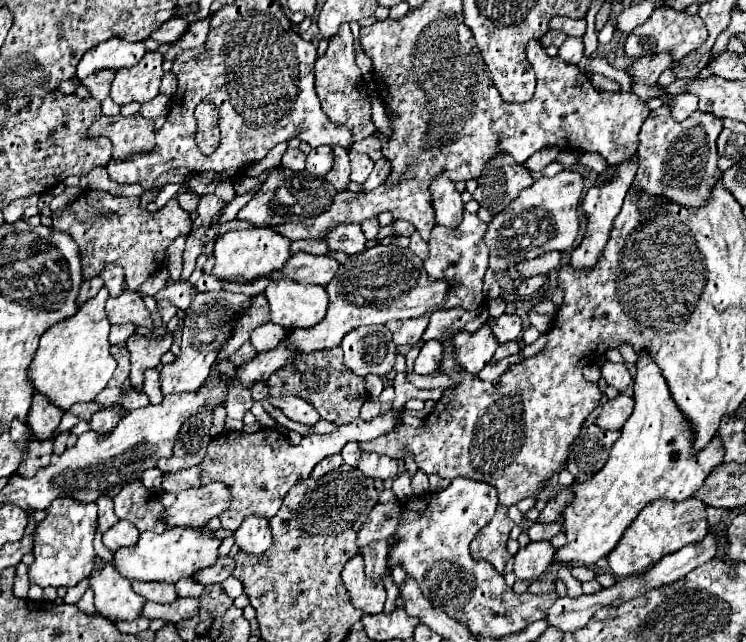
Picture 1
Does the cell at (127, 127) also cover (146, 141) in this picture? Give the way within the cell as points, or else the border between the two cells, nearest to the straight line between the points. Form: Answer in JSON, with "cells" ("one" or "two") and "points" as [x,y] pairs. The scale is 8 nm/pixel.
{"cells":"one","points":[[133,130]]}

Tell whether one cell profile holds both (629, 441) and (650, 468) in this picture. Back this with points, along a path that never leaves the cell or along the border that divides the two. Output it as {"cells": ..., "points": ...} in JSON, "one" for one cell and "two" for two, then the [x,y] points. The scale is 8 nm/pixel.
{"cells":"one","points":[[634,460]]}

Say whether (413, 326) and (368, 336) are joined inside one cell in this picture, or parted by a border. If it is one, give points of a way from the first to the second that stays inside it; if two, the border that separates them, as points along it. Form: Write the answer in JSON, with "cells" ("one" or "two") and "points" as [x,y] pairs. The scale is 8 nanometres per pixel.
{"cells":"two","points":[[385,325],[389,329],[389,332],[392,332],[393,342],[397,346]]}

